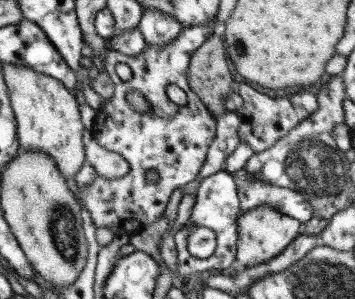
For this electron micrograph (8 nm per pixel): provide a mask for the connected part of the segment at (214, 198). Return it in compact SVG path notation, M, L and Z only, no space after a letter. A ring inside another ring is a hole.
M214 169L211 175L201 179L197 190L194 194L195 204L193 204L191 224L193 227L208 227L213 228L215 232L215 248L211 256L200 259L189 254L186 248L186 238L188 237L189 229L181 228L179 232L173 233L173 245L176 252L176 278L185 280L189 275L197 274L197 272L205 272L205 270L225 270L231 266L231 262L236 258L236 219L239 216L239 198L237 198L237 188L231 175L222 170Z

